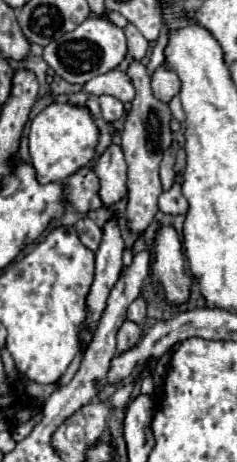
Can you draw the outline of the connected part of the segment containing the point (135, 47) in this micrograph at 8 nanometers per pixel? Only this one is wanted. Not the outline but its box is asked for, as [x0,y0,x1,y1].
[120,22,148,70]

